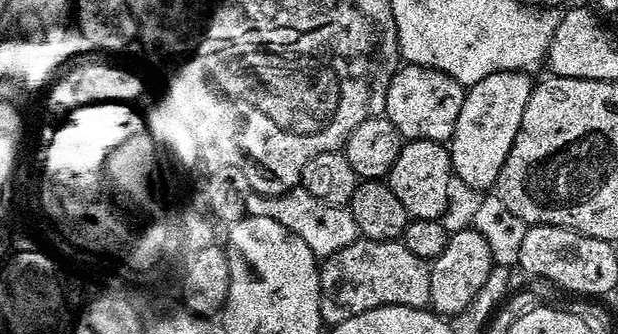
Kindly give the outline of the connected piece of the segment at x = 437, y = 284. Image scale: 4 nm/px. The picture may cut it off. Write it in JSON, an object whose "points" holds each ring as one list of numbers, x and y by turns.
{"points":[[474,228,454,229,447,240,447,248,432,259,429,275,431,276,431,296,429,306,442,316,452,316,463,312,490,285,495,274,495,263,487,240]]}

